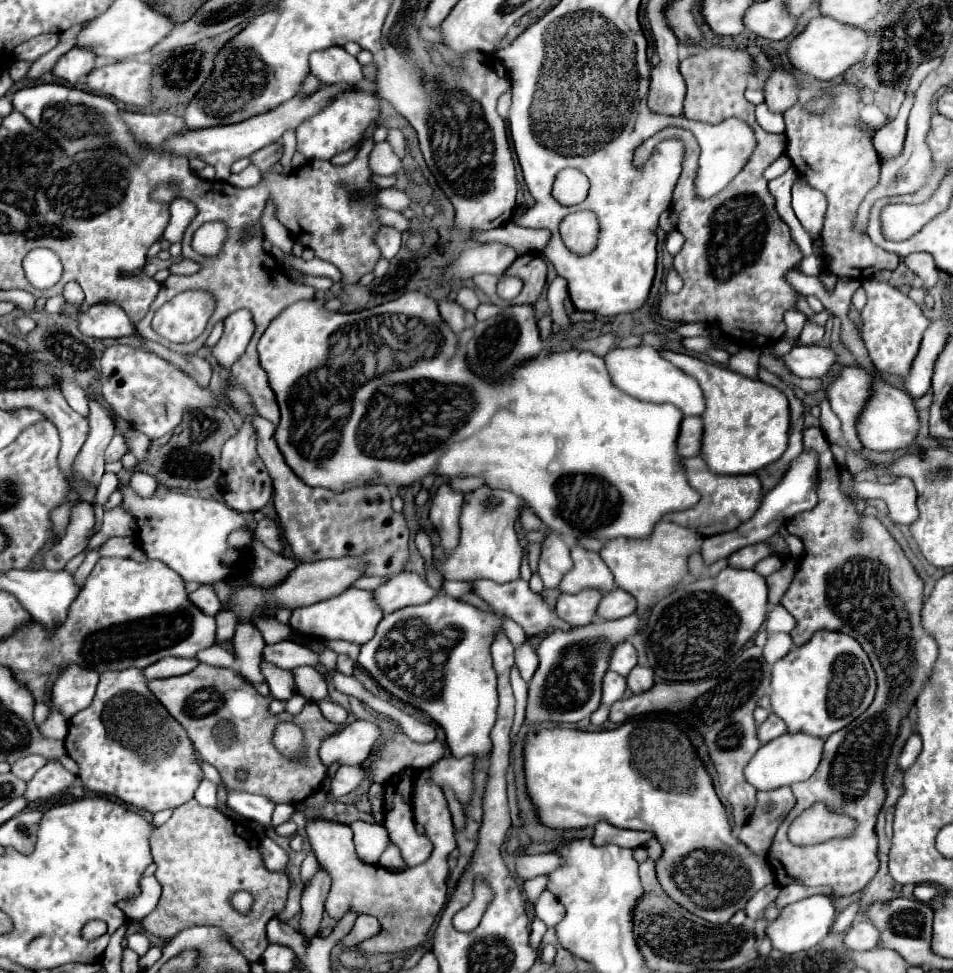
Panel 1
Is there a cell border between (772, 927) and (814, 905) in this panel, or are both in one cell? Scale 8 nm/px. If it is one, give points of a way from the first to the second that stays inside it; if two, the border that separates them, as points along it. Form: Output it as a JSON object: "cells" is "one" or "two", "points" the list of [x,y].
{"cells":"one","points":[[793,917]]}

